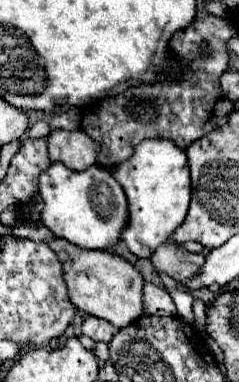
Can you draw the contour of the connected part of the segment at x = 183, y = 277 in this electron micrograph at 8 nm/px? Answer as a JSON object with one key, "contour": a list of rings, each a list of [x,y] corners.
{"contour":[[[164,242],[154,254],[152,254],[152,266],[156,270],[166,272],[168,276],[172,276],[176,282],[186,284],[188,278],[196,276],[202,266],[204,266],[204,258],[206,252],[188,252],[182,246],[174,244],[174,242]]]}

